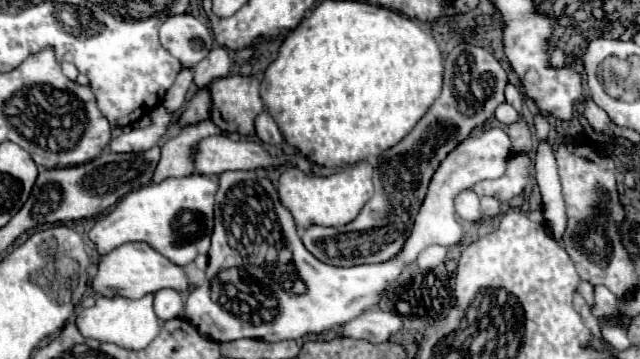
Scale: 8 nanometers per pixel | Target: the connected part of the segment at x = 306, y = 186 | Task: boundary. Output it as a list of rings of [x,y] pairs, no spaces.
[[[369,161],[355,163],[353,167],[335,171],[331,175],[319,175],[319,173],[307,175],[297,167],[289,167],[281,173],[277,191],[281,203],[291,211],[297,227],[307,229],[309,225],[323,225],[323,227],[347,225],[357,217],[367,199],[371,199],[373,195],[371,173],[373,165]]]

